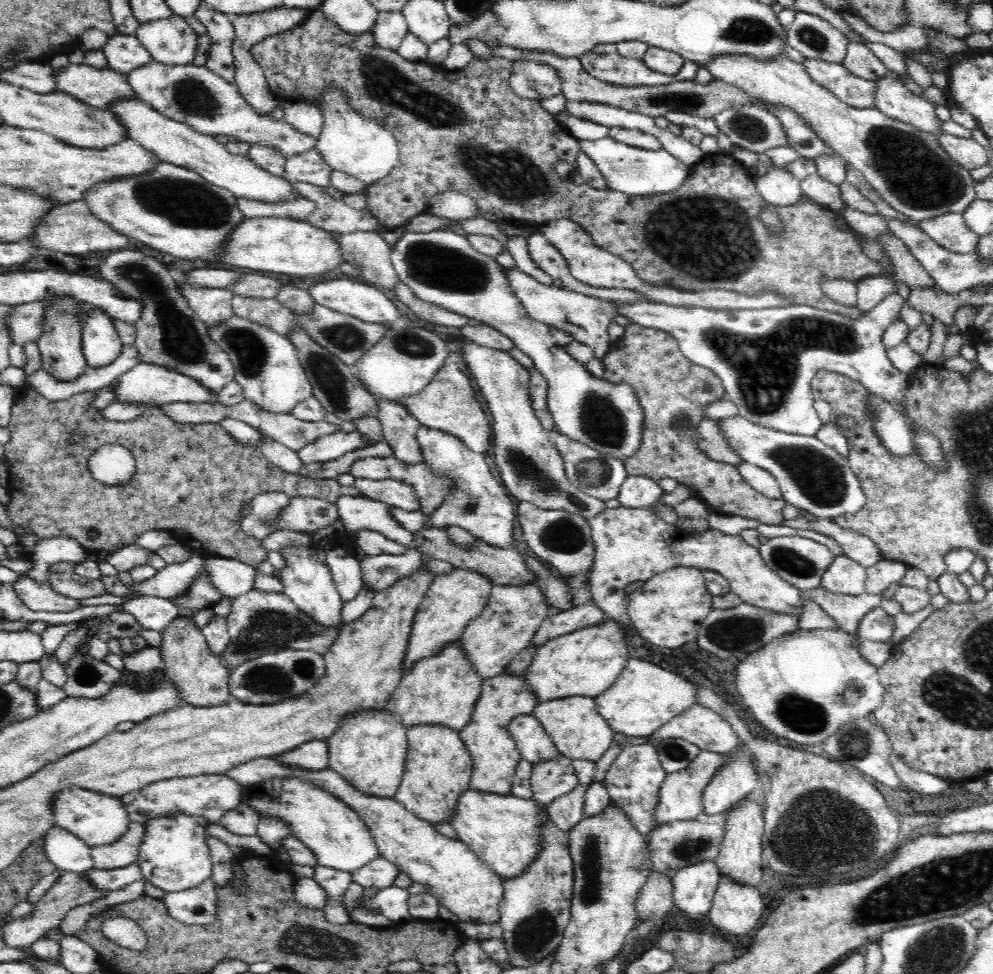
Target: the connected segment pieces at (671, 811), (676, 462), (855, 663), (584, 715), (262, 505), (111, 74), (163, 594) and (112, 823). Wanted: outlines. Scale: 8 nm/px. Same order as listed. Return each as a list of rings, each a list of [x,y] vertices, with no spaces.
[[[700,751],[697,757],[682,770],[673,773],[667,773],[666,778],[663,780],[662,786],[659,792],[659,804],[655,813],[655,825],[654,830],[662,824],[668,824],[668,822],[674,822],[678,820],[694,820],[704,813],[703,808],[703,792],[706,785],[711,781],[711,778],[716,774],[716,771],[727,761],[727,753],[718,754],[710,751]]]
[[[636,324],[628,325],[625,328],[625,334],[618,341],[612,342],[608,354],[603,359],[603,364],[605,365],[604,380],[613,384],[630,384],[644,409],[644,434],[642,434],[640,448],[631,458],[623,461],[628,475],[644,475],[656,482],[661,478],[672,477],[696,491],[696,496],[702,499],[712,512],[754,518],[762,524],[781,524],[784,520],[782,508],[785,500],[783,498],[773,499],[760,494],[744,480],[736,465],[711,460],[696,443],[698,426],[705,419],[704,410],[713,402],[722,400],[725,393],[722,380],[717,374],[708,368],[690,363],[680,351],[679,342],[668,332],[644,328]]]
[[[816,628],[816,630],[796,630],[788,634],[782,634],[782,636],[776,638],[774,642],[768,642],[766,646],[762,646],[760,650],[754,650],[744,658],[744,660],[738,660],[735,665],[736,669],[736,687],[738,694],[742,696],[742,700],[748,710],[752,712],[754,718],[765,726],[770,732],[774,732],[778,737],[787,739],[787,743],[792,744],[800,742],[800,744],[820,744],[824,742],[826,738],[830,738],[832,734],[836,734],[844,724],[848,722],[856,721],[856,718],[866,718],[866,716],[872,716],[872,712],[876,708],[880,708],[880,704],[884,702],[884,686],[880,683],[877,666],[874,666],[871,662],[868,662],[859,652],[859,638],[860,635],[852,635],[847,633],[843,629],[834,628],[834,630],[822,630]]]
[[[568,697],[540,701],[533,715],[551,736],[556,748],[572,760],[591,760],[596,762],[609,749],[614,738],[614,729],[608,725],[600,711],[596,709],[594,697]]]
[[[265,492],[253,498],[252,512],[240,521],[240,528],[254,538],[262,539],[272,531],[271,522],[288,506],[290,496],[284,492]]]
[[[71,63],[68,68],[52,70],[52,73],[56,90],[68,93],[92,108],[107,110],[120,98],[137,99],[126,75],[110,67],[98,69],[86,63]]]
[[[190,553],[182,562],[166,563],[164,568],[157,570],[152,579],[144,582],[134,581],[129,592],[137,595],[149,595],[161,598],[178,598],[186,596],[196,575],[204,568],[200,553]]]
[[[78,786],[58,792],[57,800],[53,803],[53,817],[56,827],[74,834],[90,848],[120,840],[131,824],[120,797],[104,795],[95,790],[84,790]]]

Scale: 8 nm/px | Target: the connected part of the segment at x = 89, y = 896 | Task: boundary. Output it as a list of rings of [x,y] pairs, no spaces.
[[[61,873],[56,883],[45,892],[43,897],[33,903],[33,910],[30,913],[18,918],[18,920],[12,920],[12,922],[4,926],[4,942],[9,948],[20,950],[22,948],[30,948],[36,940],[45,936],[50,930],[59,927],[62,918],[68,914],[69,910],[92,902],[107,894],[107,890],[101,890],[97,886],[94,888],[92,883],[84,879],[80,873]]]

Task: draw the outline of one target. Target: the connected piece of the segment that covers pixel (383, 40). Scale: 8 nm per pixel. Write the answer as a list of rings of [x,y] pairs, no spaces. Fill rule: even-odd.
[[[396,10],[378,13],[376,24],[371,31],[378,46],[396,51],[402,39],[408,34],[409,28],[403,11]]]

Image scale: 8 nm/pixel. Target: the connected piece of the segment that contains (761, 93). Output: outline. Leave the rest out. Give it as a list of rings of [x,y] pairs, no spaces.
[[[726,53],[714,57],[713,61],[705,64],[705,68],[716,79],[745,90],[748,95],[760,99],[764,103],[782,105],[796,111],[801,118],[806,120],[809,128],[814,129],[814,132],[824,140],[826,145],[841,155],[854,168],[857,168],[892,208],[908,216],[912,222],[928,220],[947,212],[963,214],[977,199],[975,181],[970,176],[970,171],[952,159],[936,135],[920,130],[906,122],[889,118],[887,114],[880,112],[876,107],[856,108],[848,106],[829,90],[816,84],[810,78],[803,63],[794,62],[786,57],[758,59],[752,55]]]

